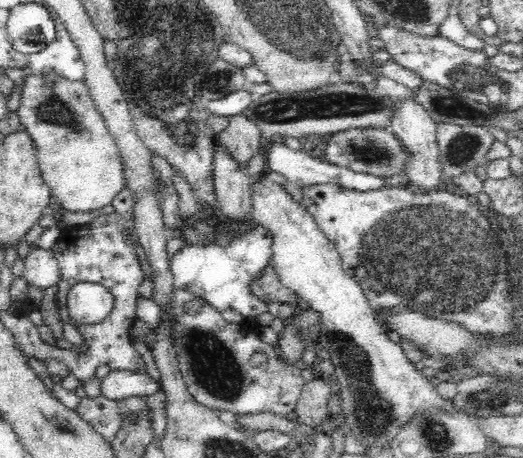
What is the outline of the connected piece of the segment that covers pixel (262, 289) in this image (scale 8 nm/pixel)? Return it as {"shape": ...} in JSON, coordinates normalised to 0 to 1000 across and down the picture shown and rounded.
{"shape":[[[522,579],[507,581],[495,611],[484,616],[480,638],[512,666],[528,659],[530,664],[551,664],[566,675],[581,668],[572,646],[537,616]]]}

